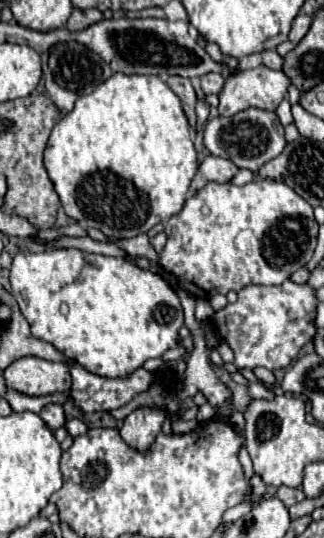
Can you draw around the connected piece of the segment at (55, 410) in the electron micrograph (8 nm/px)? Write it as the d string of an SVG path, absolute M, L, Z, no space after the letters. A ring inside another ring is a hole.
M50 403L50 405L46 405L38 415L42 417L42 421L46 423L46 427L48 427L50 431L56 431L56 429L62 427L64 421L66 421L66 417L64 417L64 409L62 409L62 405L58 405L58 403Z

